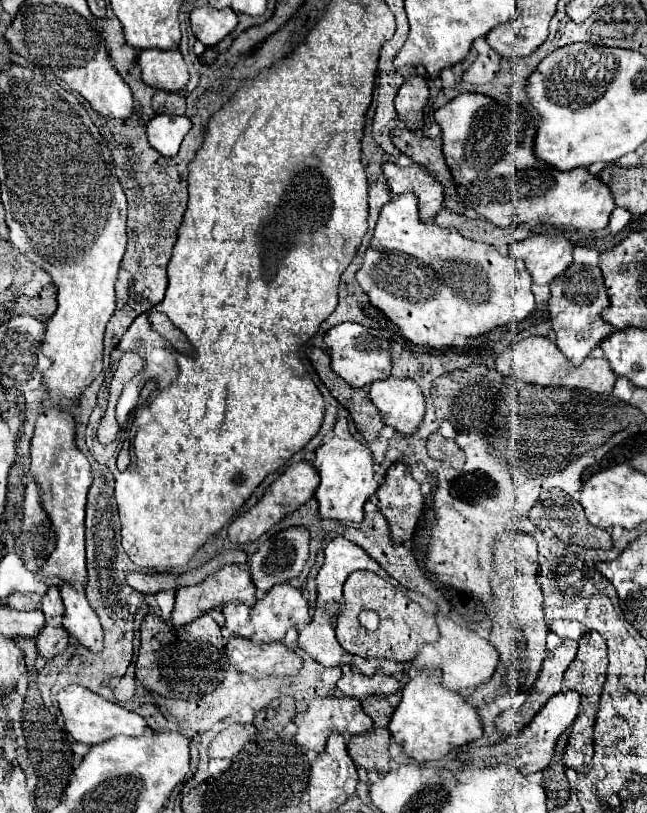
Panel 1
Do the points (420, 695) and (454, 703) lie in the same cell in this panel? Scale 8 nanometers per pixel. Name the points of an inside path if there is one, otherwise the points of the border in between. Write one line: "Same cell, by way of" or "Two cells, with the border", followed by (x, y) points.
Same cell, by way of (437, 705)

